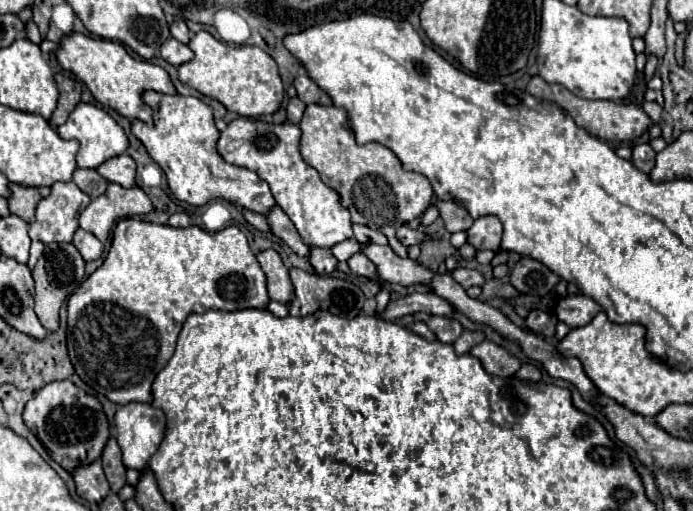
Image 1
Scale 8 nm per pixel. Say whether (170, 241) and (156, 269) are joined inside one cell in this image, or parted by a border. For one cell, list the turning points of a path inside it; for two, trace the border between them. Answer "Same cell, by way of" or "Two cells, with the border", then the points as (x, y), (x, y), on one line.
Same cell, by way of (153, 266)

